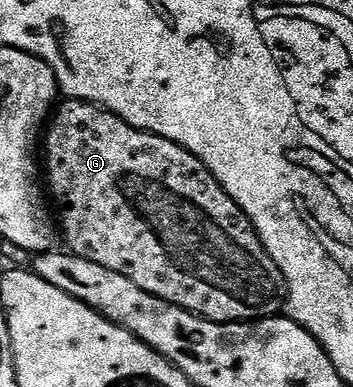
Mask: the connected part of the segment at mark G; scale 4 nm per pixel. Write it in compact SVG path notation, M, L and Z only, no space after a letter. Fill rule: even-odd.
M64 100L51 115L46 137L42 142L42 154L43 157L44 154L48 157L46 178L48 174L48 186L52 189L51 201L58 215L58 226L62 231L63 241L64 238L68 241L67 249L71 253L77 254L80 258L86 258L94 264L102 264L102 268L110 268L110 272L118 272L118 276L126 276L126 280L138 284L142 292L150 292L150 296L158 300L166 300L186 312L196 314L199 318L205 318L211 322L254 322L257 318L277 317L285 309L284 277L278 264L274 264L274 260L266 252L254 224L246 216L246 212L242 212L240 205L224 191L222 184L210 172L210 168L206 168L206 164L202 164L202 160L198 160L198 156L194 156L186 148L157 134L134 128L112 111L94 106L90 102Z

